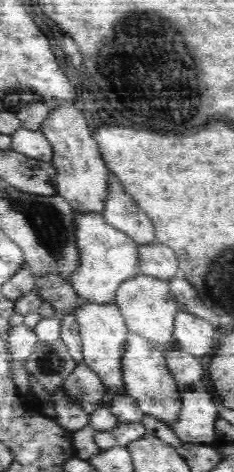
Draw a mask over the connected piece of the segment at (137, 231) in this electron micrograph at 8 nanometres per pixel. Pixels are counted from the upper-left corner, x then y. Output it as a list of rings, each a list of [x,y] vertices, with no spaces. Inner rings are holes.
[[[114,174],[109,179],[107,207],[103,216],[109,225],[125,232],[140,245],[156,243],[153,222],[142,212],[133,198],[122,188],[121,181]]]

